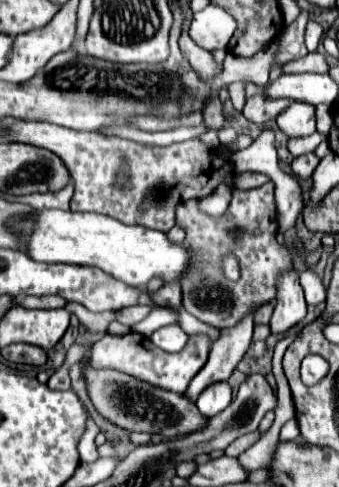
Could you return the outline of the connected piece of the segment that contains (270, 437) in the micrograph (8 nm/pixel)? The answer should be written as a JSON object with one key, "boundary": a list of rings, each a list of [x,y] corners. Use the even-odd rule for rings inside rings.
{"boundary":[[[274,419],[272,427],[262,435],[260,441],[256,441],[250,449],[246,449],[242,455],[238,455],[238,463],[242,467],[246,467],[248,471],[256,471],[256,469],[262,469],[262,467],[268,467],[268,463],[272,463],[272,457],[274,457],[274,449],[278,445],[278,435],[280,435],[280,429],[286,421],[280,421],[280,419]]]}

